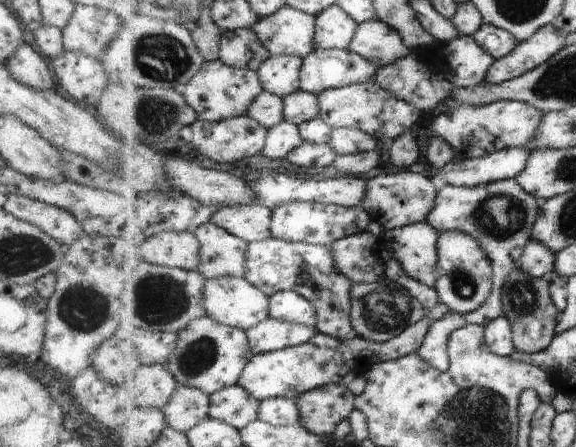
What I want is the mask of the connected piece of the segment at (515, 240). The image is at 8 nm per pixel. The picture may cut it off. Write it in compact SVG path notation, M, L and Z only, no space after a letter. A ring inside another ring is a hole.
M516 179L485 184L476 188L440 183L437 206L433 208L426 222L429 222L440 234L453 231L475 236L494 265L496 280L494 295L491 296L487 306L466 316L468 323L487 327L497 318L506 315L501 292L505 287L507 276L510 276L515 268L523 267L523 254L534 238L535 224L538 223L541 215L542 210L539 208L537 197L527 192Z

